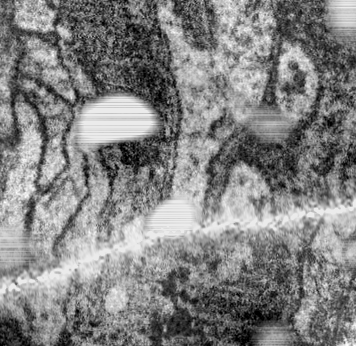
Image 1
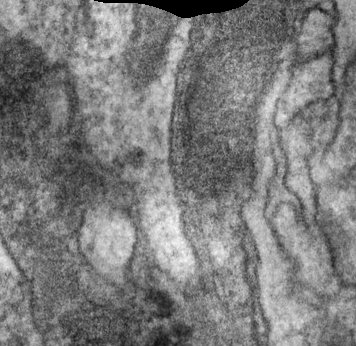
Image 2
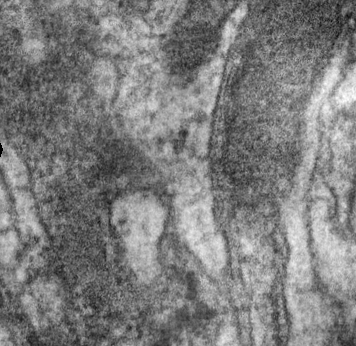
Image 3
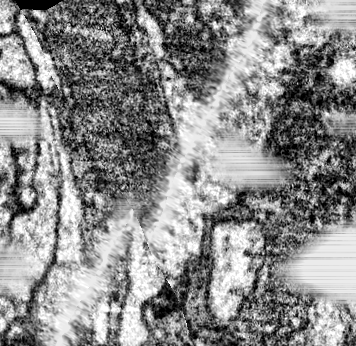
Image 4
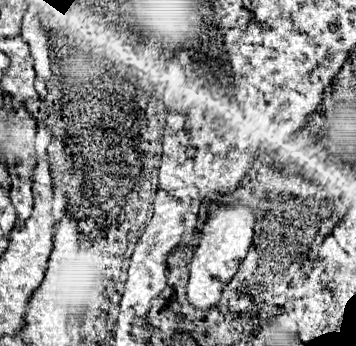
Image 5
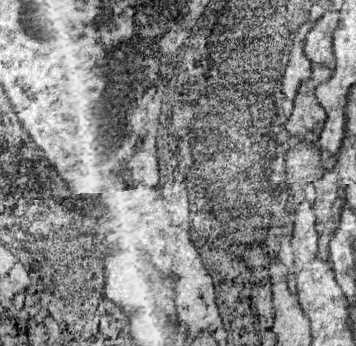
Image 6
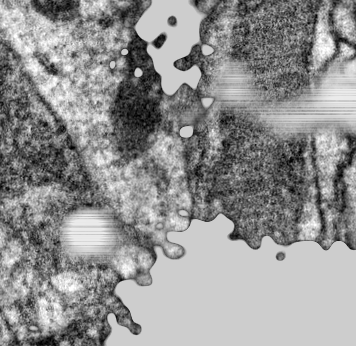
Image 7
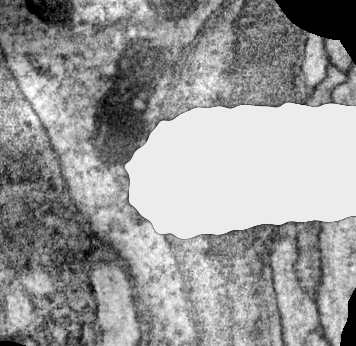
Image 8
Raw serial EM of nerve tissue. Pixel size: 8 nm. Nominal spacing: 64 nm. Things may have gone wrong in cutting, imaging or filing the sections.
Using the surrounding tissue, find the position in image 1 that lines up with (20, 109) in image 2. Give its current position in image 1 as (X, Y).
(328, 78)

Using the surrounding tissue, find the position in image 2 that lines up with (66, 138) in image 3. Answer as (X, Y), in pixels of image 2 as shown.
(26, 171)

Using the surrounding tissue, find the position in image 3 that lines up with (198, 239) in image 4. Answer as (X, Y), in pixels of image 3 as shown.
(176, 219)

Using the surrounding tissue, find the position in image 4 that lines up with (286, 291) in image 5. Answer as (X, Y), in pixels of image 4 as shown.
(300, 314)

